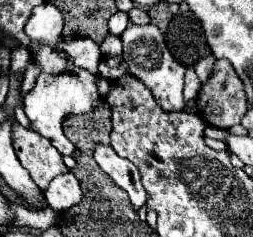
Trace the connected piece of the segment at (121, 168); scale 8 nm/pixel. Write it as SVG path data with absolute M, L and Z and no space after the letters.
M96 146L94 160L128 194L130 204L136 210L146 204L146 192L140 182L140 172L134 168L134 164L128 164L128 160L116 156L112 146Z

